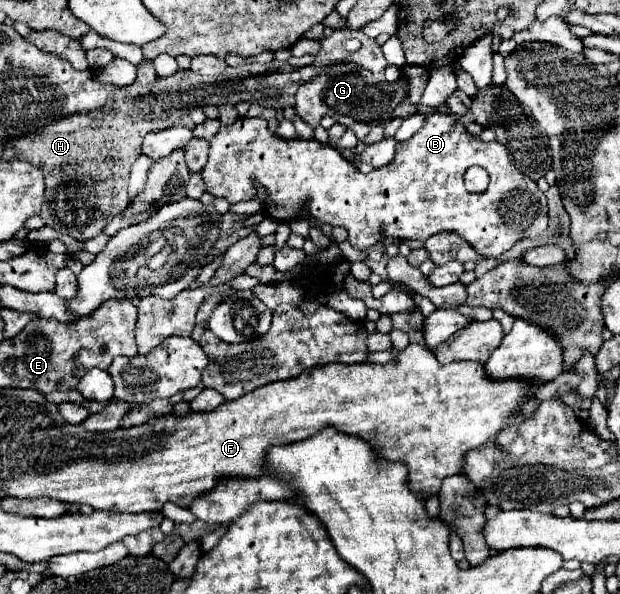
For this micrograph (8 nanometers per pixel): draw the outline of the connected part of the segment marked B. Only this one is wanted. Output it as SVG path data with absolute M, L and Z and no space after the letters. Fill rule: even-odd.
M444 112L424 114L424 126L410 140L396 144L394 160L382 168L374 168L368 174L356 170L356 166L352 166L336 148L328 144L300 138L284 140L268 130L268 122L264 118L238 118L234 124L222 126L210 140L210 158L202 170L202 178L210 194L224 196L232 204L254 198L254 184L262 184L268 194L266 212L278 222L296 218L300 206L308 204L310 198L310 216L316 216L330 226L346 228L348 242L358 250L374 246L382 234L390 238L410 238L424 242L432 234L454 232L464 238L480 256L500 258L520 240L538 238L548 228L548 204L544 192L540 192L536 182L510 162L506 146L498 140L484 142L480 136L470 134L454 114ZM470 166L482 166L488 172L490 184L486 192L472 194L464 188L464 172Z

